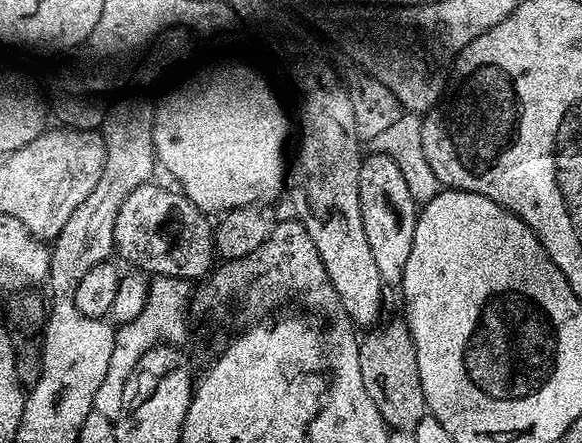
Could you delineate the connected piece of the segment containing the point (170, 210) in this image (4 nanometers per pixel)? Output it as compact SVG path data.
M156 183L144 184L124 199L119 214L116 215L114 247L117 256L122 256L128 264L135 265L138 268L135 270L143 274L183 277L184 280L194 283L197 282L197 277L205 278L216 265L212 225L211 222L206 222L209 221L207 214L200 212L181 192L170 189Z

